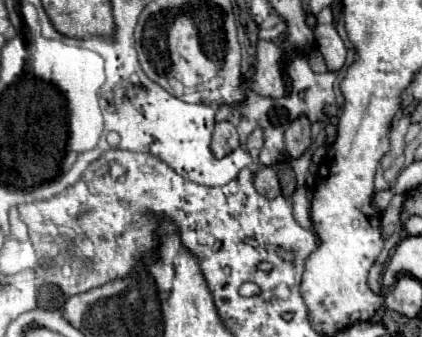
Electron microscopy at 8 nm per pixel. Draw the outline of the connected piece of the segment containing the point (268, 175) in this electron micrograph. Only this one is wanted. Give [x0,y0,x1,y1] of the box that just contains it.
[255,166,281,200]

